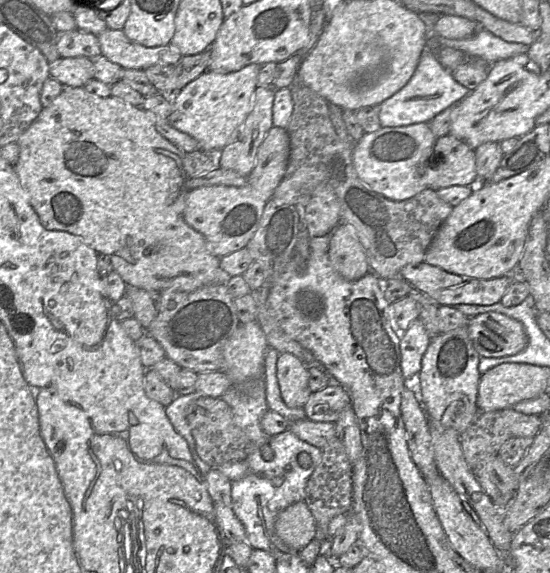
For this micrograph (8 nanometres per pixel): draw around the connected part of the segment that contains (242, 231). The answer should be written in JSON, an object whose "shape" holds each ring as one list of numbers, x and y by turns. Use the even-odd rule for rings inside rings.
{"shape":[[273,126,258,149,255,167,246,185,202,186,188,191,184,221,203,235,213,255,221,259,246,247,259,226,266,203,285,175,289,157,290,138,287,130]]}

